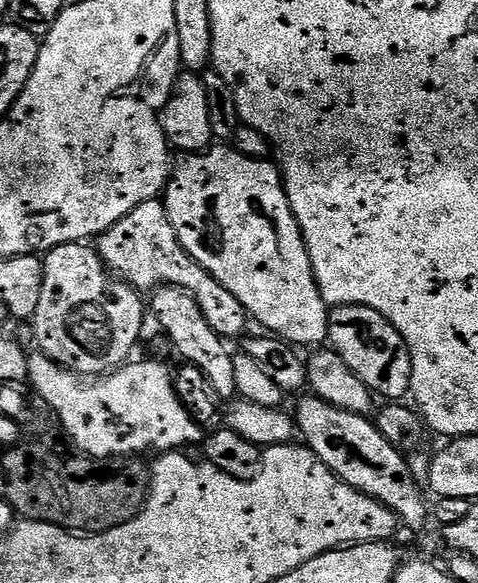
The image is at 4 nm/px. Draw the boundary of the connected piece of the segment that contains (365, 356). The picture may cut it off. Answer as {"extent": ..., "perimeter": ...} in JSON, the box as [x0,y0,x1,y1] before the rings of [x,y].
{"extent":[329,305,410,403],"perimeter":[[[340,305],[330,309],[329,344],[356,371],[371,393],[394,403],[410,393],[410,352],[395,322],[384,319],[368,305]]]}

